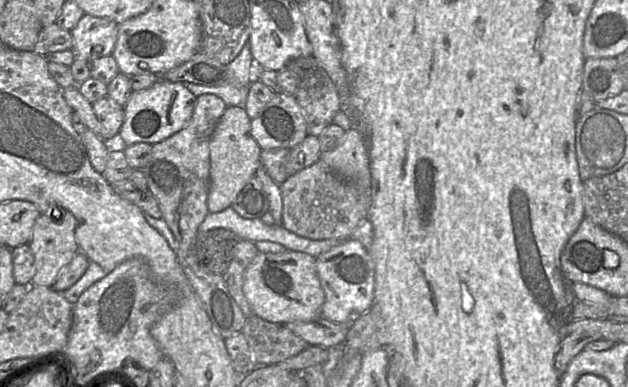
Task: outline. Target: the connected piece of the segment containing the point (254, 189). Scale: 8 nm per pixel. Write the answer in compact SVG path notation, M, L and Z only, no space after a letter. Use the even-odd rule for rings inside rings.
M256 176L248 180L231 207L246 219L260 219L269 210L267 196Z

